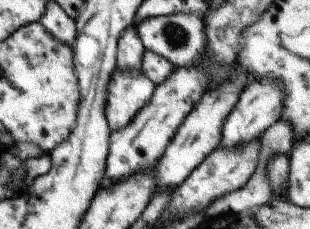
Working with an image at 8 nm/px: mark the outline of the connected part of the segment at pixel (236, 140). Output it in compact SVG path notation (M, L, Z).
M254 78L239 96L239 102L227 116L223 130L221 130L221 144L218 148L235 148L245 146L253 140L257 140L272 124L281 118L283 112L283 88L267 78Z

